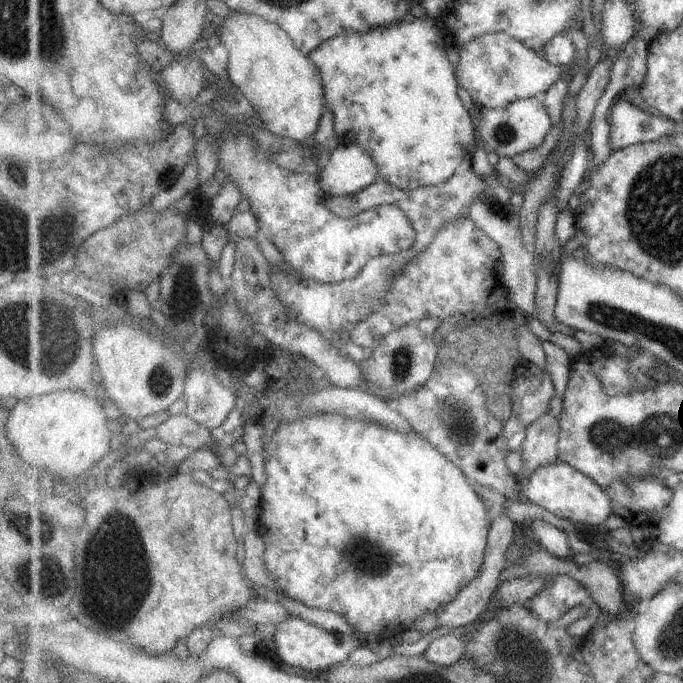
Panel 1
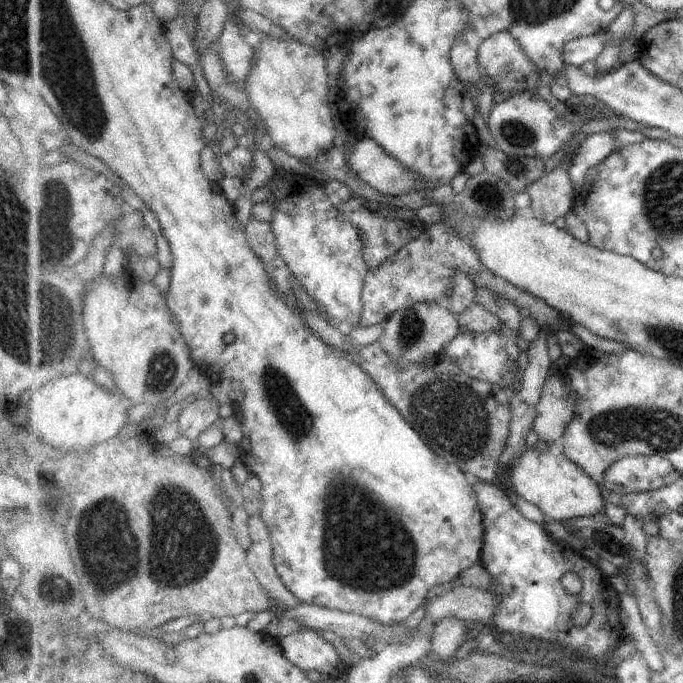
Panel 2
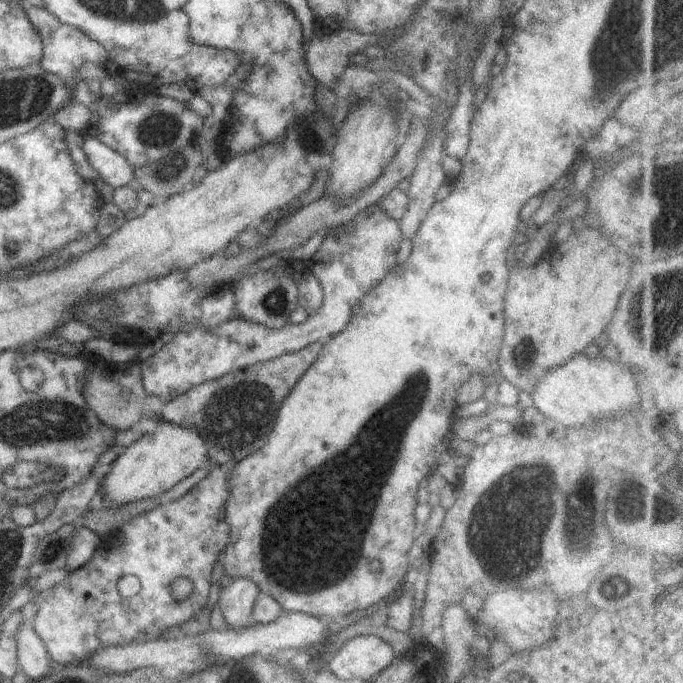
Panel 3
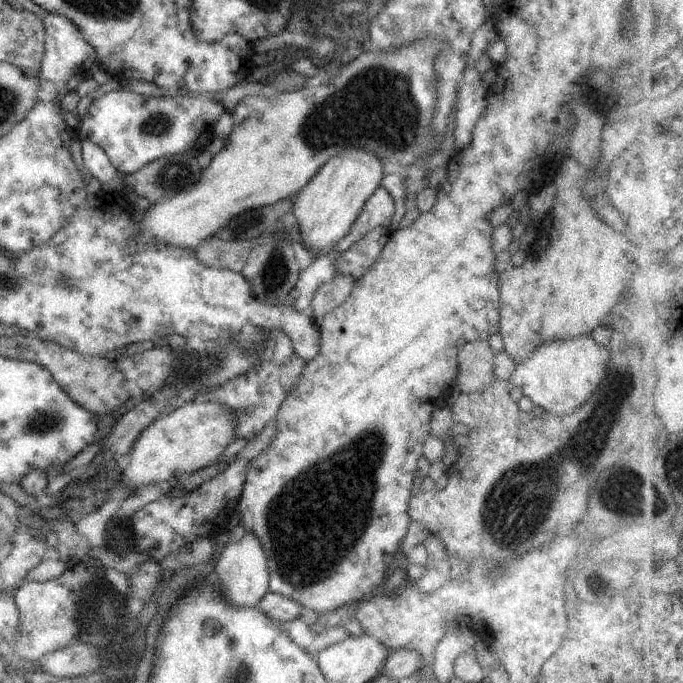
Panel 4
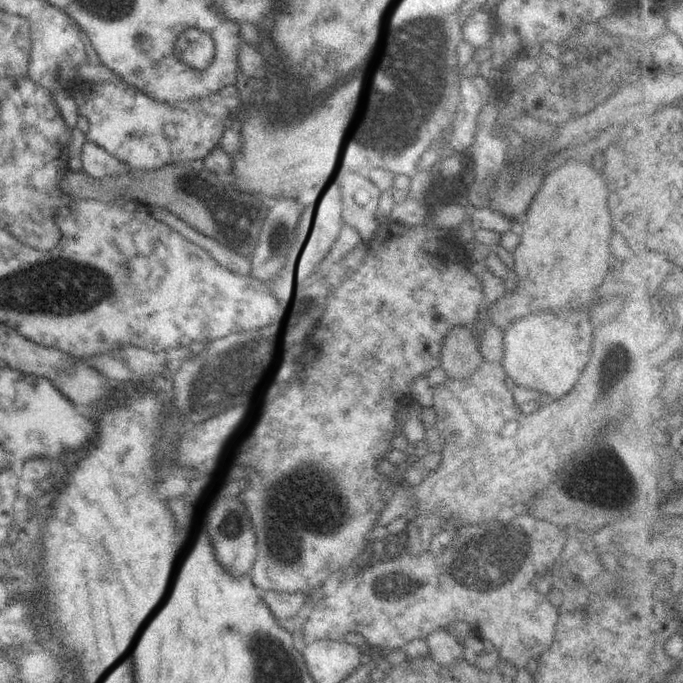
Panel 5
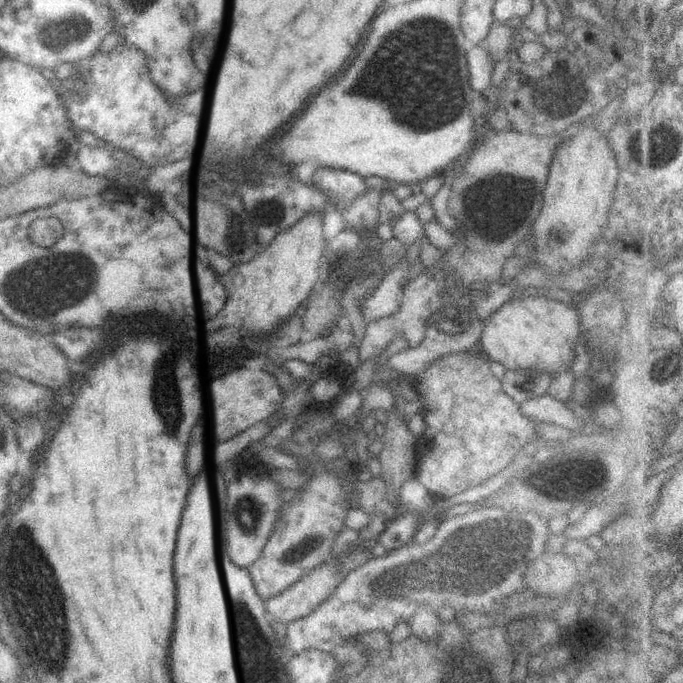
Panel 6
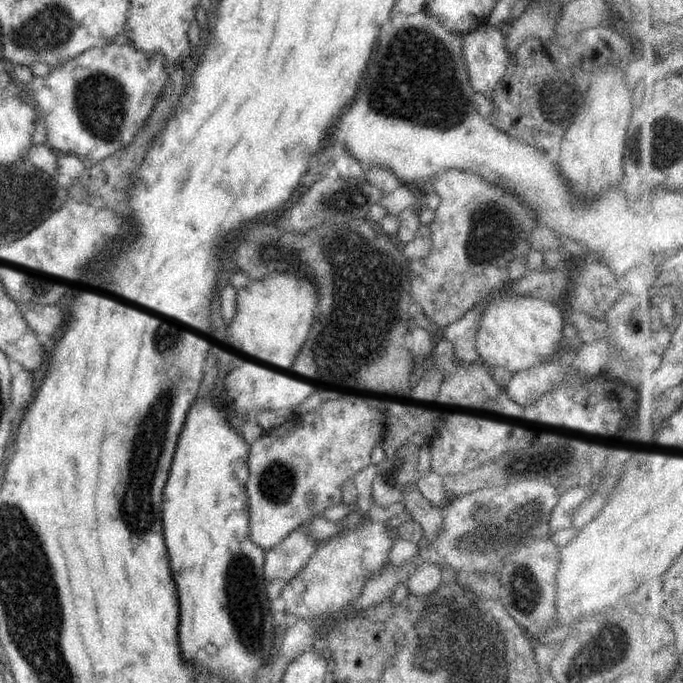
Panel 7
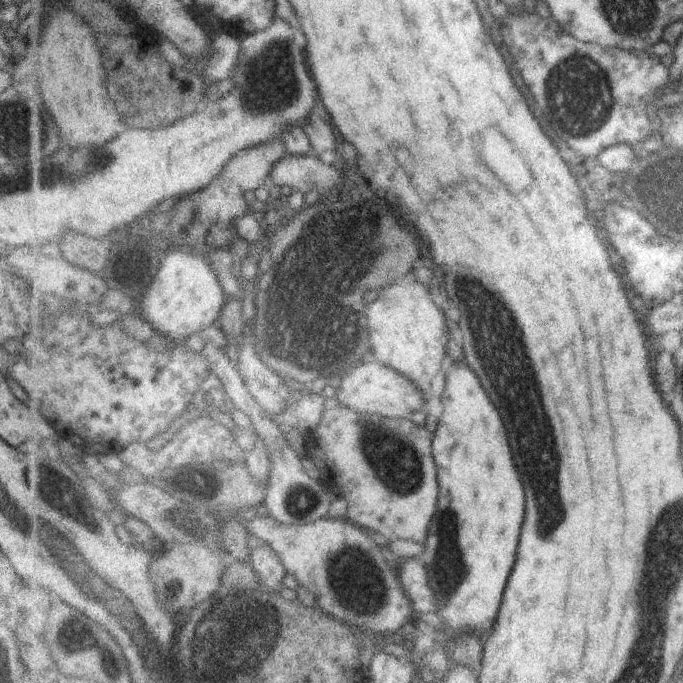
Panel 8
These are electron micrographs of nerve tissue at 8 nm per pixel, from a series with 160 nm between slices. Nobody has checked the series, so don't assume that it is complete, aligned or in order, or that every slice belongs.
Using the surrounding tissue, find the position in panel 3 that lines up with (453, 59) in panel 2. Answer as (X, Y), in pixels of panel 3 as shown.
(229, 59)

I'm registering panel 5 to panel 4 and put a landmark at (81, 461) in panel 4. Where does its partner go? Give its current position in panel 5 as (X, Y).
(96, 468)

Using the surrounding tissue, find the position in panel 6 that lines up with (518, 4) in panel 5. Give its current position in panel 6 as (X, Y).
(519, 8)

